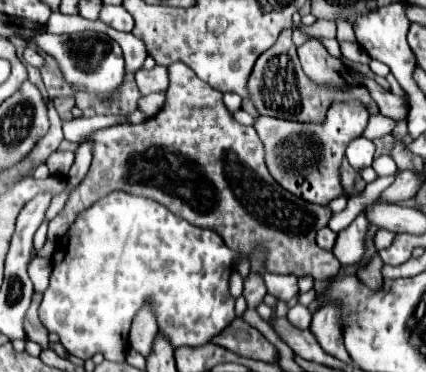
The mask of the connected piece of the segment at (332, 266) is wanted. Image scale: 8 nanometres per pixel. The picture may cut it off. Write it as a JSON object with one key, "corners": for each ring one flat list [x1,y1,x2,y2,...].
{"corners":[[181,62,169,66,169,90,163,108,149,120,141,124,123,124,113,128,95,130,85,140,93,144,93,162,83,178,83,182,73,190,65,208,49,222,47,238,61,238,71,220,77,218,81,210,97,202,99,198,123,190,135,196,145,196,155,202,161,202,173,214,185,218,193,226,215,230,229,248,239,252,251,252,255,244,265,246,265,268,275,274,295,274,295,276,313,276,315,280,331,280,337,276,341,264,333,252,325,252,315,242,315,232,327,226,331,210,327,206,315,206,305,202,299,196,283,190,275,178,269,174,265,164,265,150,253,126,239,124,223,104,223,94,207,86,195,76,195,72]]}

